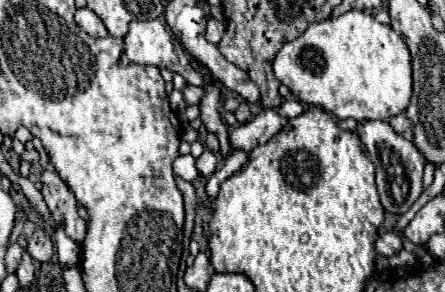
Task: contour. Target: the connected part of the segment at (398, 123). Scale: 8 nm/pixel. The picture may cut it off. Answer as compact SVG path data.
M399 113L399 115L391 117L389 123L391 123L393 129L395 129L399 135L403 135L407 141L413 141L413 123L405 117L405 113Z

